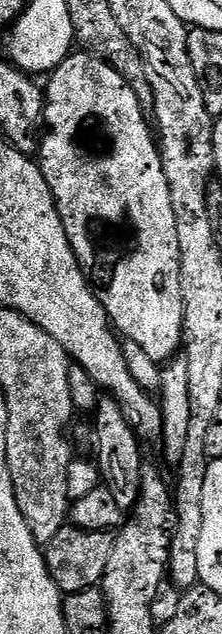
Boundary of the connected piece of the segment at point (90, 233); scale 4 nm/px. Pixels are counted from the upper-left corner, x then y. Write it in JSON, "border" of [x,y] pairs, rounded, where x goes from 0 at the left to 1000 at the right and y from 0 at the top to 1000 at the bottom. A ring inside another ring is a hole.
{"border":[[[324,82],[306,85],[297,95],[279,98],[261,107],[230,112],[221,121],[203,129],[203,159],[194,164],[194,191],[189,197],[203,200],[203,210],[189,213],[185,222],[167,230],[167,254],[176,259],[176,268],[203,278],[203,284],[221,290],[221,297],[239,303],[239,315],[248,317],[248,326],[257,334],[275,341],[275,353],[293,360],[293,372],[311,379],[311,385],[329,391],[329,397],[347,404],[356,412],[356,421],[387,432],[396,445],[410,446],[432,464],[446,465],[446,476],[473,486],[486,502],[500,503],[505,516],[568,536],[599,538],[635,546],[640,554],[671,562],[671,566],[707,571],[712,574],[748,574],[770,569],[811,557],[815,547],[829,544],[833,535],[824,532],[824,475],[815,473],[815,423],[806,421],[806,380],[797,379],[797,341],[779,341],[779,315],[761,309],[761,284],[743,284],[743,271],[734,270],[734,248],[716,243],[716,233],[707,229],[703,213],[689,210],[685,200],[671,197],[671,186],[653,181],[653,170],[617,158],[617,151],[599,145],[599,139],[572,136],[568,126],[523,114],[514,107],[464,93],[428,90],[423,85],[396,85],[387,82]]]}

